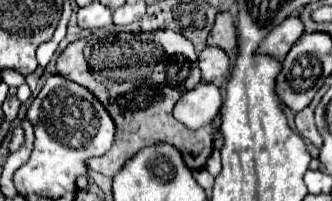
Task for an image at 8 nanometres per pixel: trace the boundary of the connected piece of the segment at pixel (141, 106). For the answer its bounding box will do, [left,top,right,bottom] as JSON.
[56,29,220,177]

